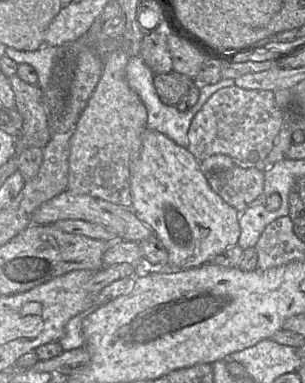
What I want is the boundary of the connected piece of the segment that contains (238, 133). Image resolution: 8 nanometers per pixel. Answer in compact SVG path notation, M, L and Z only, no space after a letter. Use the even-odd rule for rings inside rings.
M237 86L225 87L215 92L193 117L188 131L189 145L187 149L200 163L214 154L225 154L232 158L235 165L242 168L260 168L261 162L273 148L285 120L282 110L270 90L247 90Z

